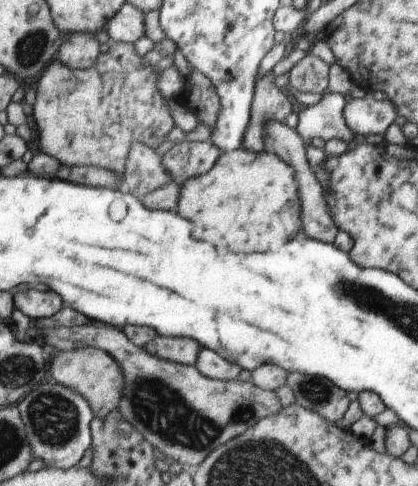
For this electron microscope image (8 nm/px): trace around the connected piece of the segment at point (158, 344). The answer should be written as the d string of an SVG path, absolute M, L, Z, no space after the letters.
M156 336L144 348L151 355L157 355L158 358L190 366L196 364L196 358L198 358L198 352L200 352L200 344L196 340L166 338L166 336Z

